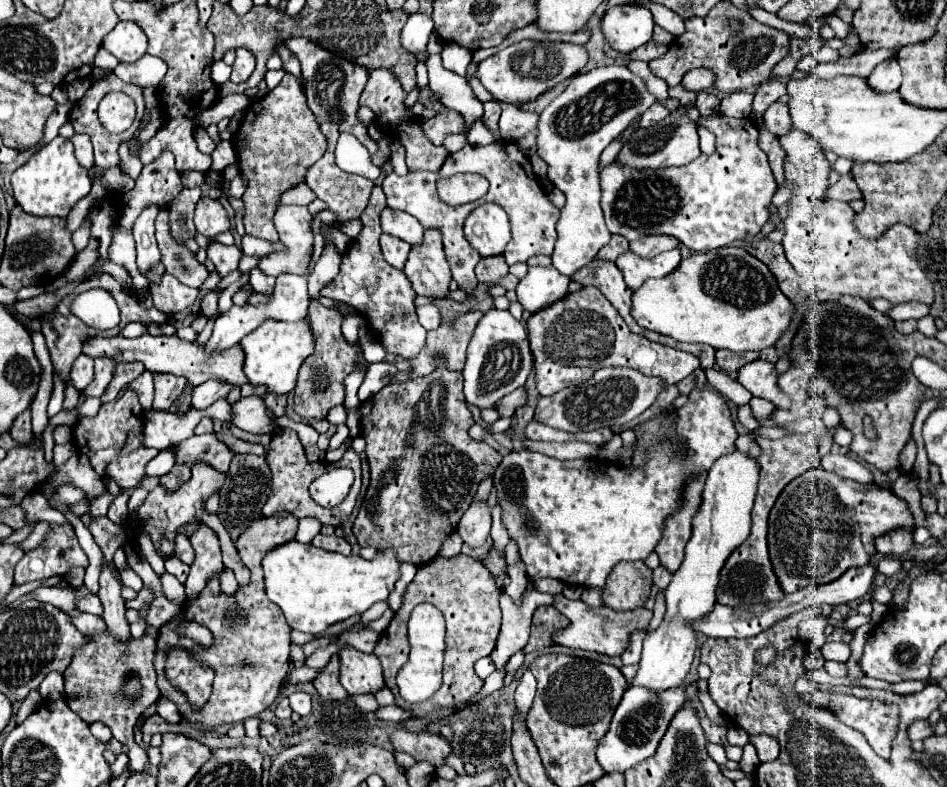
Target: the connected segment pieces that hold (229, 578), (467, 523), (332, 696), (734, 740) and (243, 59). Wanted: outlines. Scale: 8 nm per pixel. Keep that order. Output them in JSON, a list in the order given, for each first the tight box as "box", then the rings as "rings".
[{"box":[220,568,238,596],"rings":[[[224,568],[224,572],[220,574],[220,588],[226,596],[234,596],[238,590],[238,582],[234,578],[234,572],[230,572],[228,568]]]},{"box":[456,504,492,548],"rings":[[[472,504],[464,512],[456,532],[470,548],[480,548],[488,540],[490,522],[492,522],[492,516],[488,510],[488,504]]]},{"box":[314,656,348,700],"rings":[[[338,656],[330,658],[330,662],[320,670],[320,674],[314,678],[314,688],[324,700],[344,700],[348,692],[344,692],[344,686],[338,682]]]},{"box":[728,726,750,746],"rings":[[[730,726],[730,728],[728,728],[728,742],[730,742],[730,744],[734,744],[734,746],[744,746],[744,744],[748,744],[748,740],[750,740],[750,736],[748,736],[740,726]]]},{"box":[230,48,254,84],"rings":[[[238,48],[236,50],[236,62],[232,66],[232,76],[230,80],[234,84],[240,84],[240,82],[246,82],[250,78],[250,74],[254,72],[254,54],[246,48]]]}]

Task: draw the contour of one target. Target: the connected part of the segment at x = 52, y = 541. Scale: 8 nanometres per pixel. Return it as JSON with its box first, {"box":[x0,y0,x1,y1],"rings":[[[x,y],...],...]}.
{"box":[14,526,88,584],"rings":[[[52,526],[44,544],[26,552],[16,564],[14,584],[64,576],[72,566],[86,568],[88,558],[82,552],[72,526]]]}

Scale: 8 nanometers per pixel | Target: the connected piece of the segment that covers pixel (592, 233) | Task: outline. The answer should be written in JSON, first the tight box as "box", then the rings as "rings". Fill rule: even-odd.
{"box":[538,64,656,274],"rings":[[[612,64],[574,76],[566,90],[542,110],[538,122],[538,154],[548,164],[552,184],[566,194],[566,204],[558,220],[558,242],[552,254],[552,266],[560,274],[574,274],[610,240],[610,230],[604,224],[600,208],[598,158],[654,102],[656,98],[646,90],[642,78],[634,76],[626,66]]]}

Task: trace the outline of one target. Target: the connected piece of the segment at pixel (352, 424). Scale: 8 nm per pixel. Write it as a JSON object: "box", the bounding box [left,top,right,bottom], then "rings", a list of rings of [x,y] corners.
{"box":[346,410,360,436],"rings":[[[348,410],[348,422],[346,426],[350,428],[350,436],[358,436],[360,434],[360,410]]]}

